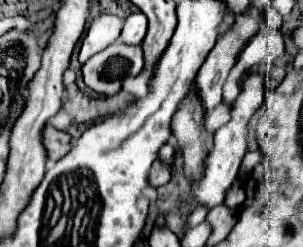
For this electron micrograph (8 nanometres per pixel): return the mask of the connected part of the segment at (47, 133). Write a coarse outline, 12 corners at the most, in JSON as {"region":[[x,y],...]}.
{"region":[[44,128],[44,146],[50,162],[70,152],[70,134]]}

